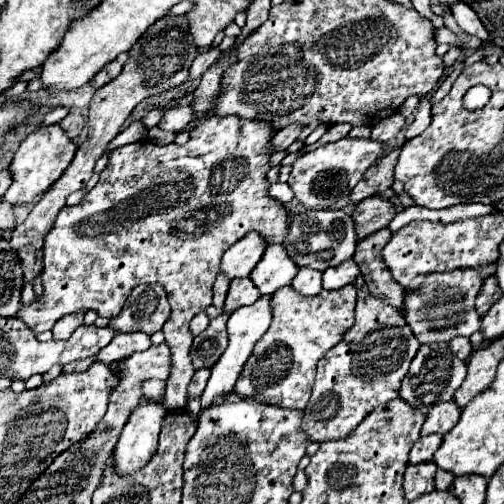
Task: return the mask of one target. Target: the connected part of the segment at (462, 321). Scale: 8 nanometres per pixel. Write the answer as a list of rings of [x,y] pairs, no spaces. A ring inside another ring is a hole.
[[[443,272],[441,276],[429,276],[429,284],[421,292],[407,292],[405,296],[405,318],[413,334],[425,344],[425,320],[429,320],[431,342],[451,342],[457,336],[471,336],[481,328],[481,318],[475,310],[475,298],[481,288],[481,272]],[[425,312],[431,312],[429,316]]]

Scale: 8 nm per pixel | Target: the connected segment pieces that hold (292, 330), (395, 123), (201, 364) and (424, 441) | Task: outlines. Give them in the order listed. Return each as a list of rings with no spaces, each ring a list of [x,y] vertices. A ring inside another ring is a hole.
[[[347,284],[339,290],[321,290],[317,296],[303,296],[295,292],[293,286],[277,290],[273,294],[271,328],[253,348],[251,358],[247,360],[235,384],[235,392],[243,398],[255,398],[265,404],[305,410],[311,396],[315,366],[319,358],[325,356],[329,348],[339,344],[343,334],[355,324],[355,300],[357,288],[353,284]],[[269,362],[279,362],[279,366],[269,366]]]
[[[397,112],[397,114],[381,120],[381,124],[377,124],[377,126],[373,128],[371,138],[373,138],[373,140],[379,140],[379,142],[387,142],[387,140],[391,140],[403,126],[405,126],[405,118]]]
[[[223,314],[211,320],[209,328],[193,338],[193,348],[191,348],[193,366],[197,370],[211,368],[221,358],[225,348],[227,348],[227,316]]]
[[[429,434],[429,436],[421,436],[417,440],[417,444],[413,444],[411,452],[409,452],[409,464],[423,464],[423,462],[431,462],[435,450],[441,446],[441,438],[437,434]]]

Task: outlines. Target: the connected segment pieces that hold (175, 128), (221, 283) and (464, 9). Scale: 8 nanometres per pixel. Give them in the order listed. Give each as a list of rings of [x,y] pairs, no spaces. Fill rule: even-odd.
[[[181,106],[181,108],[173,108],[169,112],[163,114],[159,128],[161,130],[171,130],[171,132],[183,132],[187,128],[187,124],[191,122],[193,112],[191,106]]]
[[[219,274],[217,276],[217,280],[215,280],[215,286],[213,286],[213,306],[223,306],[223,302],[225,302],[225,296],[227,296],[227,290],[229,290],[229,284],[231,284],[231,280],[227,280],[223,274]]]
[[[457,2],[457,4],[453,4],[449,10],[451,10],[451,14],[455,16],[457,24],[459,24],[467,34],[473,34],[473,36],[477,36],[477,38],[481,38],[481,40],[489,40],[489,32],[485,30],[483,22],[479,20],[479,16],[477,16],[465,2]]]

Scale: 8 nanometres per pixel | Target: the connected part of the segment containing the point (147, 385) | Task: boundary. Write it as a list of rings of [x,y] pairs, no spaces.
[[[145,380],[141,390],[143,390],[143,396],[149,400],[163,400],[165,382],[163,380]]]

